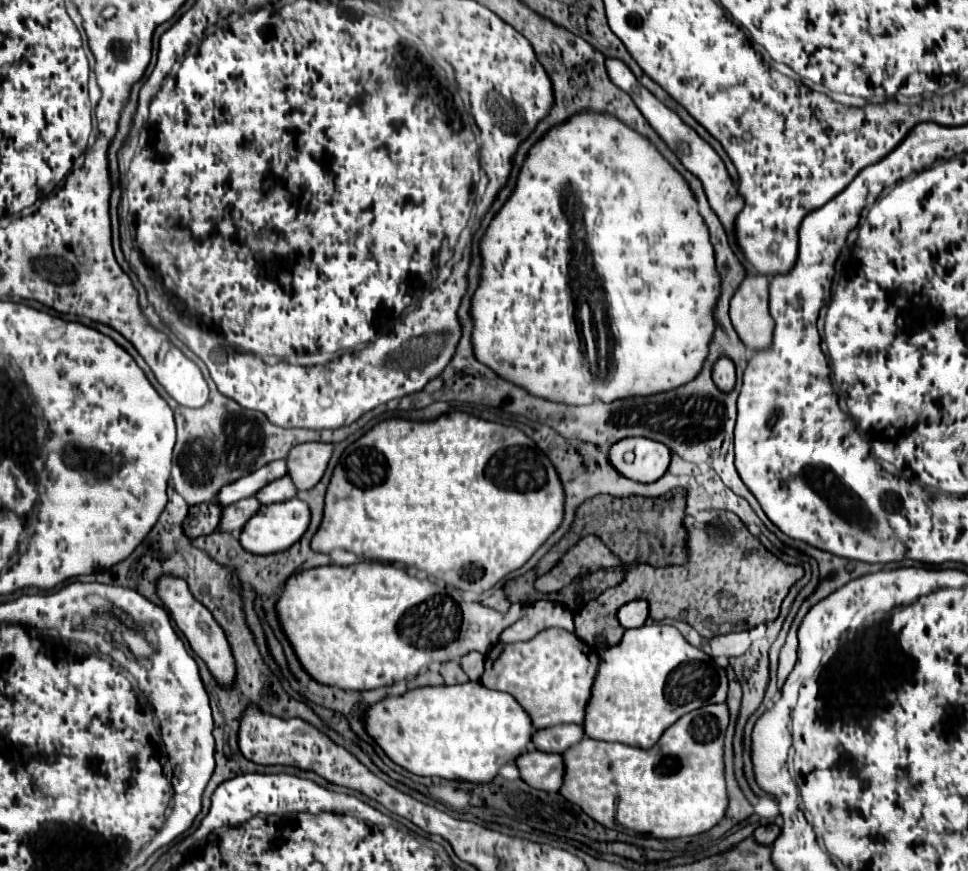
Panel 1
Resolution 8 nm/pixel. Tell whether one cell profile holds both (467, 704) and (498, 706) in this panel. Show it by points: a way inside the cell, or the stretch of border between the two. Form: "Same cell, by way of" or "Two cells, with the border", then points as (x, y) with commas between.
Same cell, by way of (469, 715), (494, 711)

